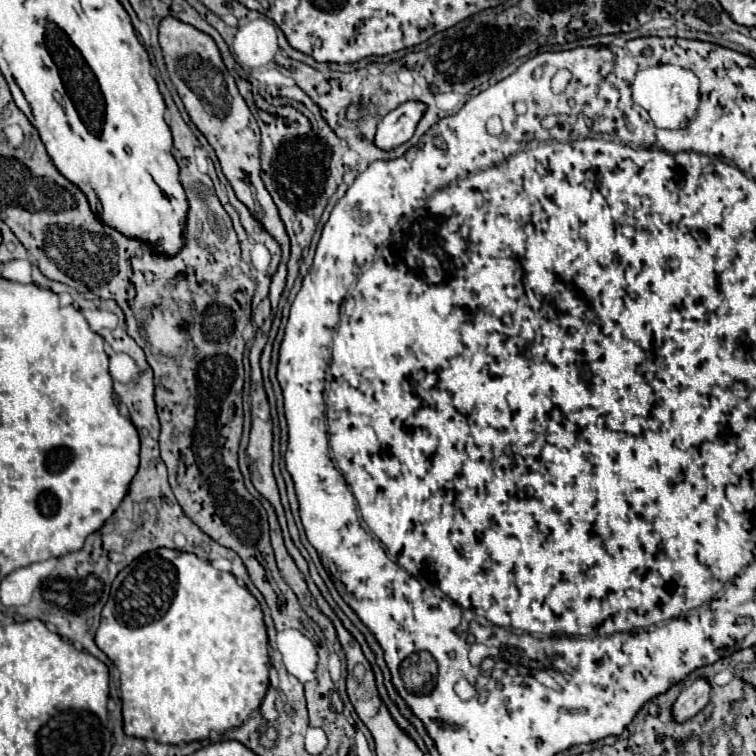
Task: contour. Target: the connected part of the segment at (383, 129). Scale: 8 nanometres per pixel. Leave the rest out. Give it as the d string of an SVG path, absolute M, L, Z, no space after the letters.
M406 102L396 110L388 112L376 128L374 144L380 150L394 150L408 142L416 130L418 120L422 118L426 106L422 102Z

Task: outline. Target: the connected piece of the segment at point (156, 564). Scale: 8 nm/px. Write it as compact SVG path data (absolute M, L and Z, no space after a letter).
M168 548L152 550L140 558L136 558L130 566L126 566L114 580L110 598L102 610L102 620L96 630L96 646L114 662L114 666L120 670L120 692L122 692L122 720L124 720L124 732L126 736L134 736L140 740L156 740L162 744L180 744L180 742L192 742L192 740L204 740L210 736L210 732L226 732L230 728L238 728L262 702L266 690L268 690L268 636L266 626L262 620L262 608L258 600L236 582L236 578L228 572L220 572L212 568L208 560L196 558L194 554L176 552Z

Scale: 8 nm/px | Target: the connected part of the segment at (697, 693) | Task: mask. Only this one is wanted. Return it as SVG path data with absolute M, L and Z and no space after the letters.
M704 678L694 680L690 686L686 686L680 692L678 700L674 702L674 706L672 706L674 720L678 720L678 722L690 720L698 712L702 712L702 708L706 708L708 698L710 698L710 684L708 684L708 680L704 680Z

